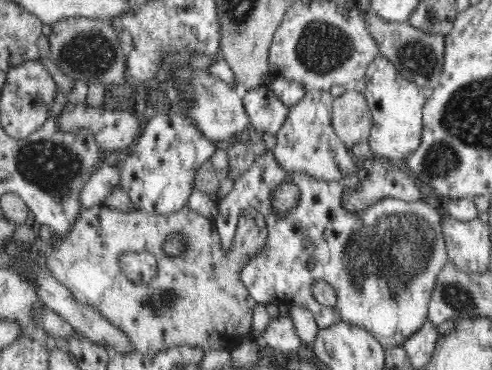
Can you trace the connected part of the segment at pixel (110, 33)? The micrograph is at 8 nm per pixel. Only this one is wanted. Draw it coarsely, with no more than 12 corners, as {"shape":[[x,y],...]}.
{"shape":[[110,22],[53,24],[48,58],[89,85],[126,82],[127,58]]}

